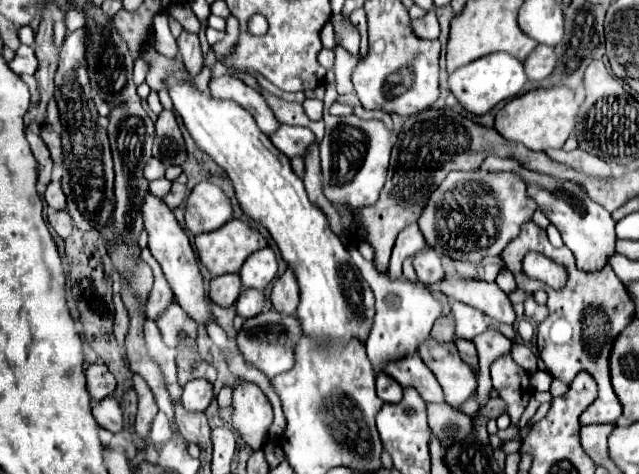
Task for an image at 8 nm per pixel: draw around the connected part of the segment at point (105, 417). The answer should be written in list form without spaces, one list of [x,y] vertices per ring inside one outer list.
[[[106,397],[104,401],[100,401],[92,409],[92,415],[100,427],[104,427],[112,433],[120,433],[124,429],[124,413],[122,413],[120,403],[114,397]]]

